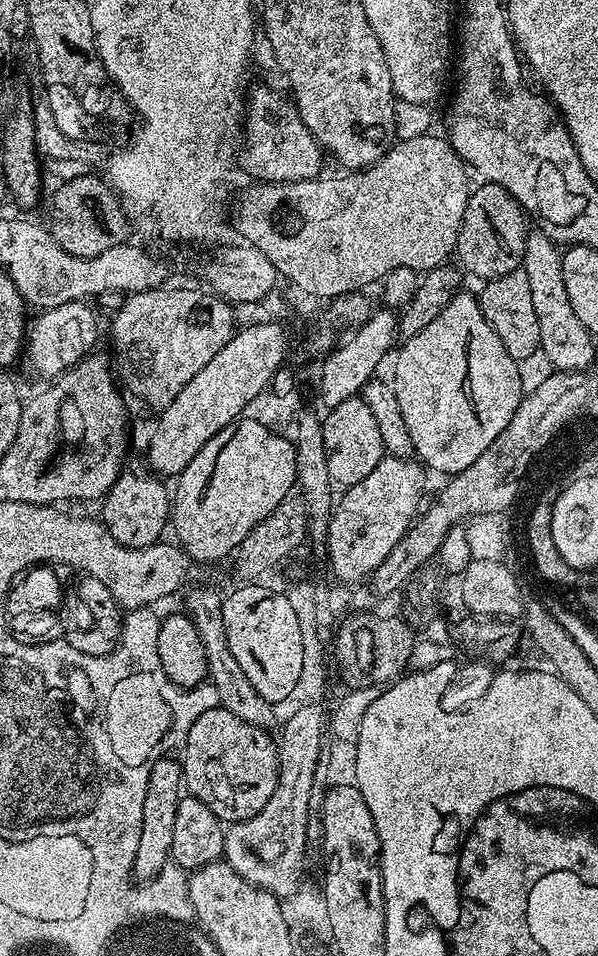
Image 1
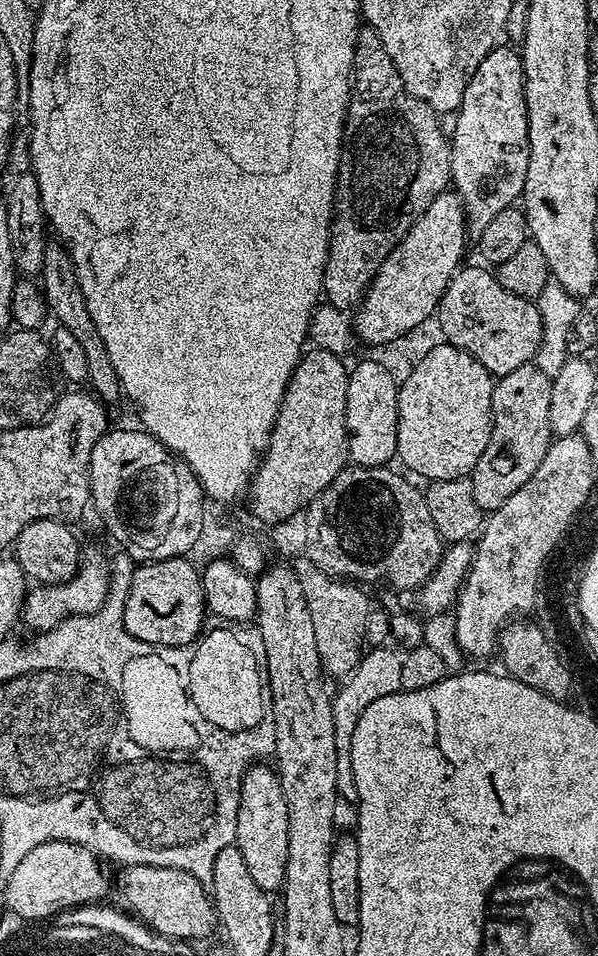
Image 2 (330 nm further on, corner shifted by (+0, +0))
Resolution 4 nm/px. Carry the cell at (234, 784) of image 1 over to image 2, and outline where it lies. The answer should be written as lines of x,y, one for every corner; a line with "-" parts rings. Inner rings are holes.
253,766
244,773
244,780
240,783
240,805
238,806
238,826
236,827
235,847
239,848
242,858
246,858
246,870
250,870
250,878
254,878
254,882
258,882
258,886
266,893
279,893
284,886
286,878
286,858
290,850
290,818
288,817
288,807
286,806
286,794
280,785
279,775
275,771
272,772
266,766

